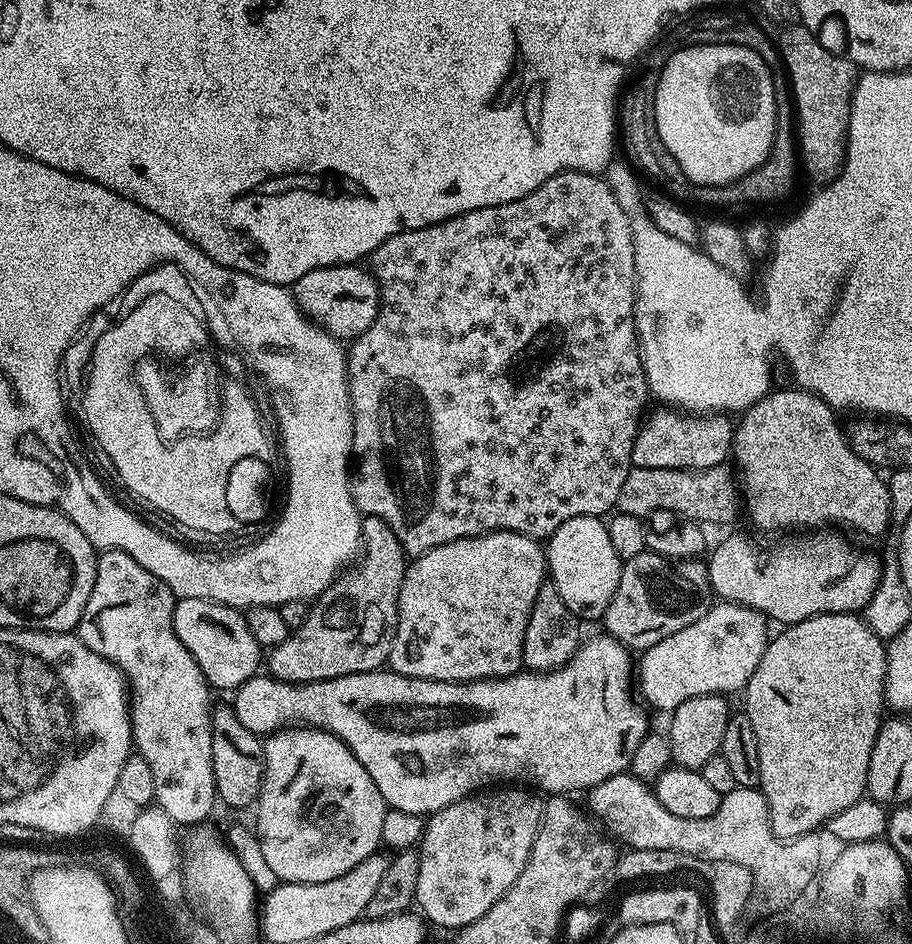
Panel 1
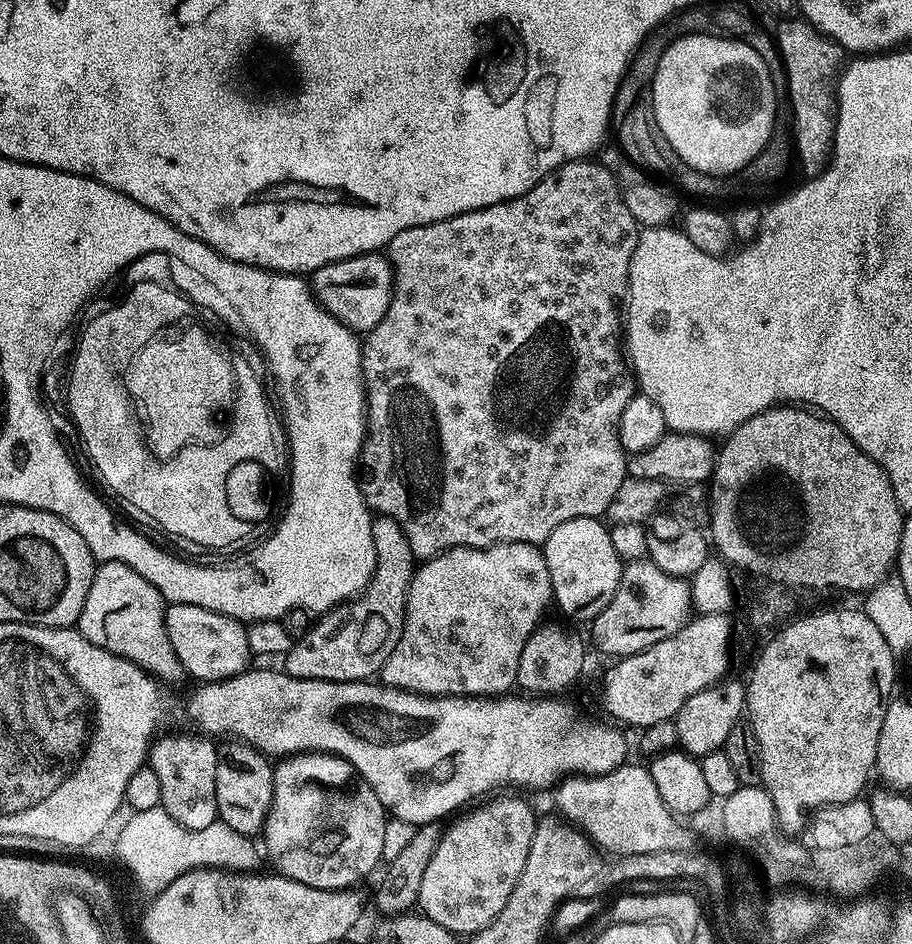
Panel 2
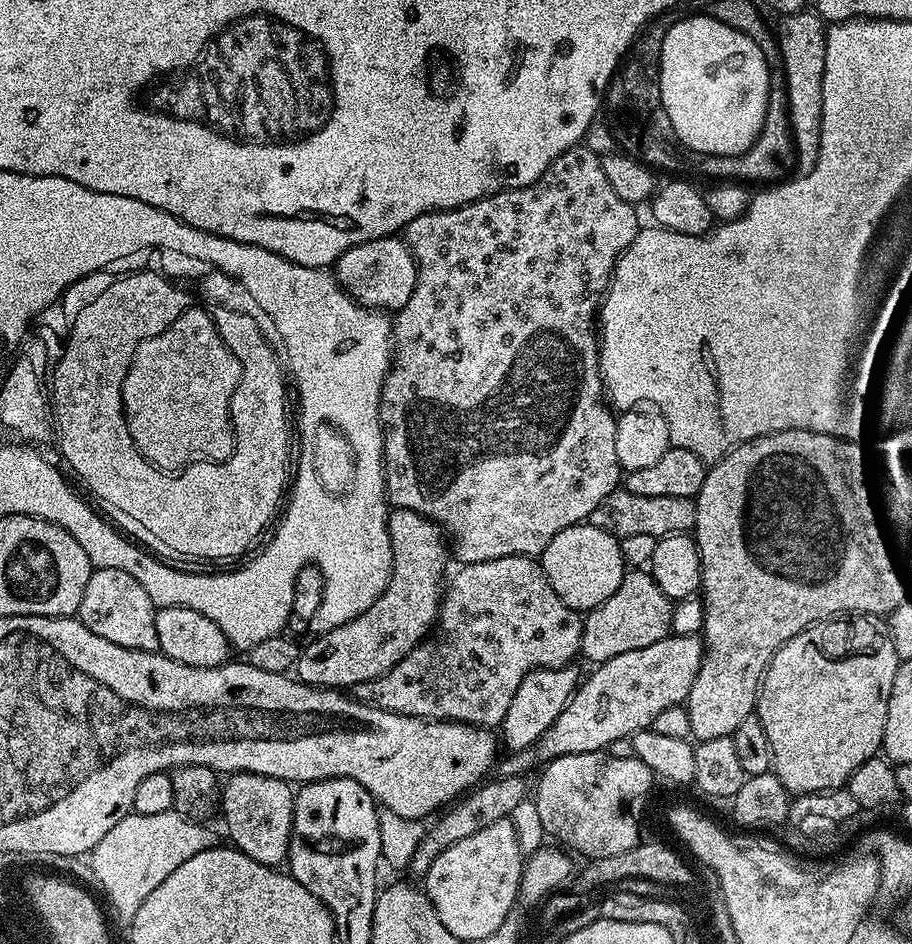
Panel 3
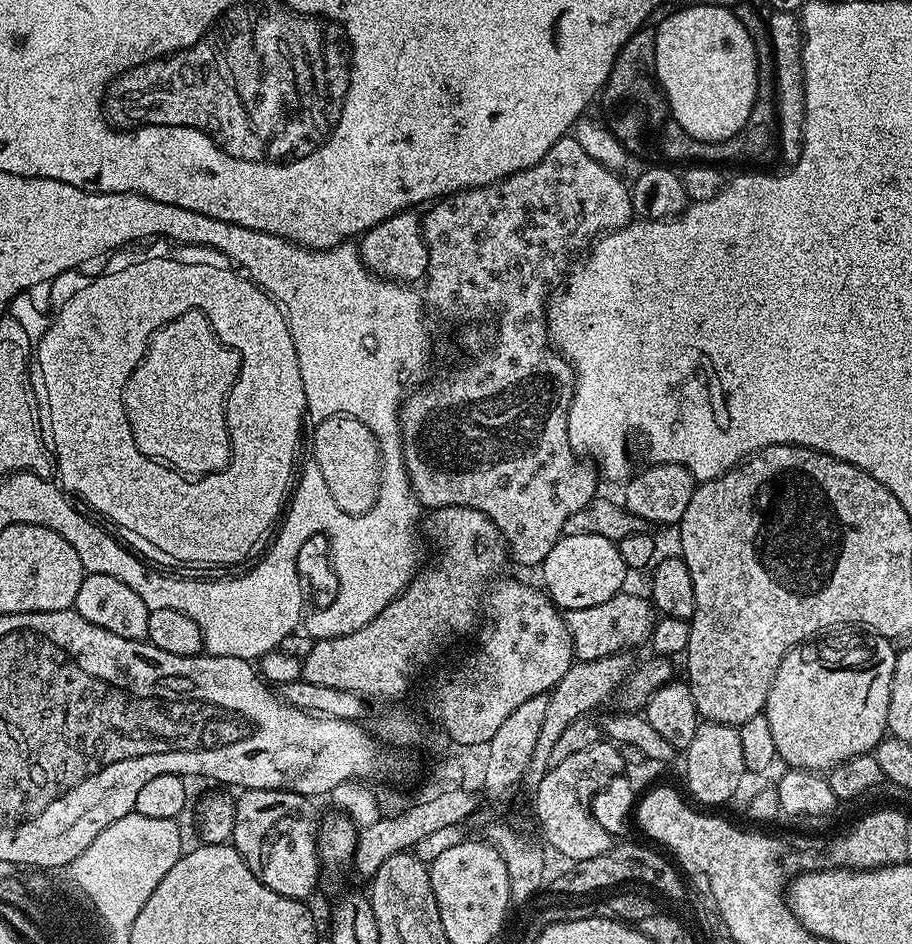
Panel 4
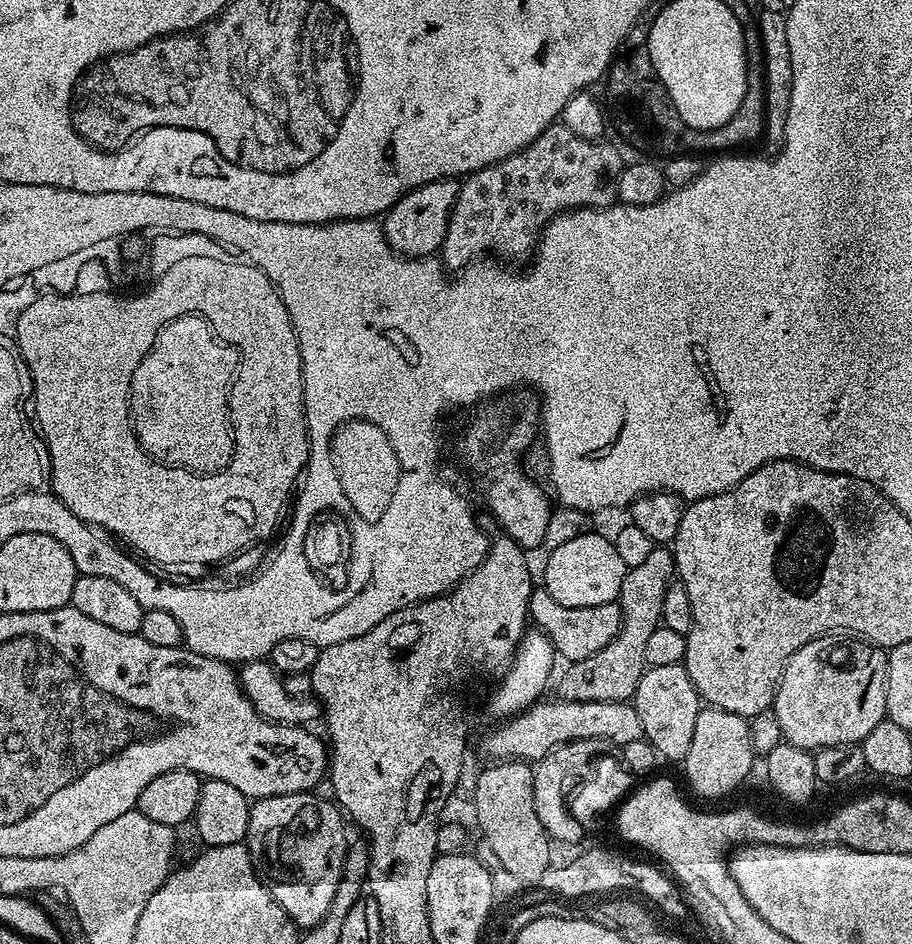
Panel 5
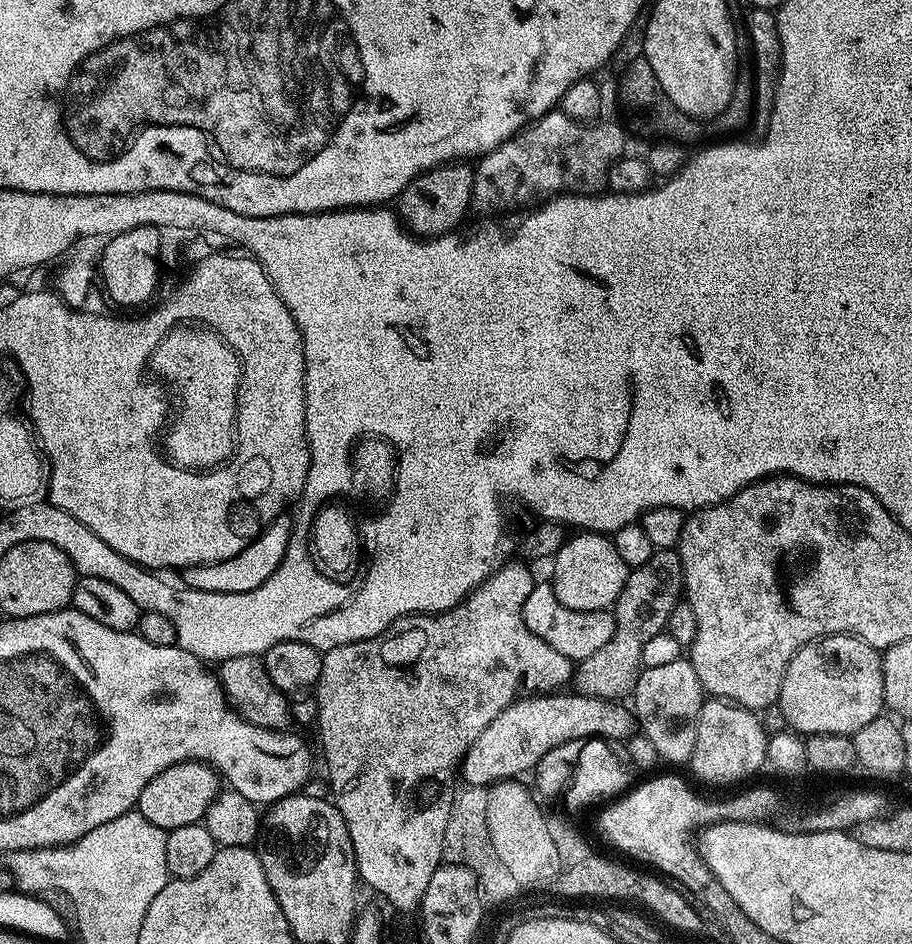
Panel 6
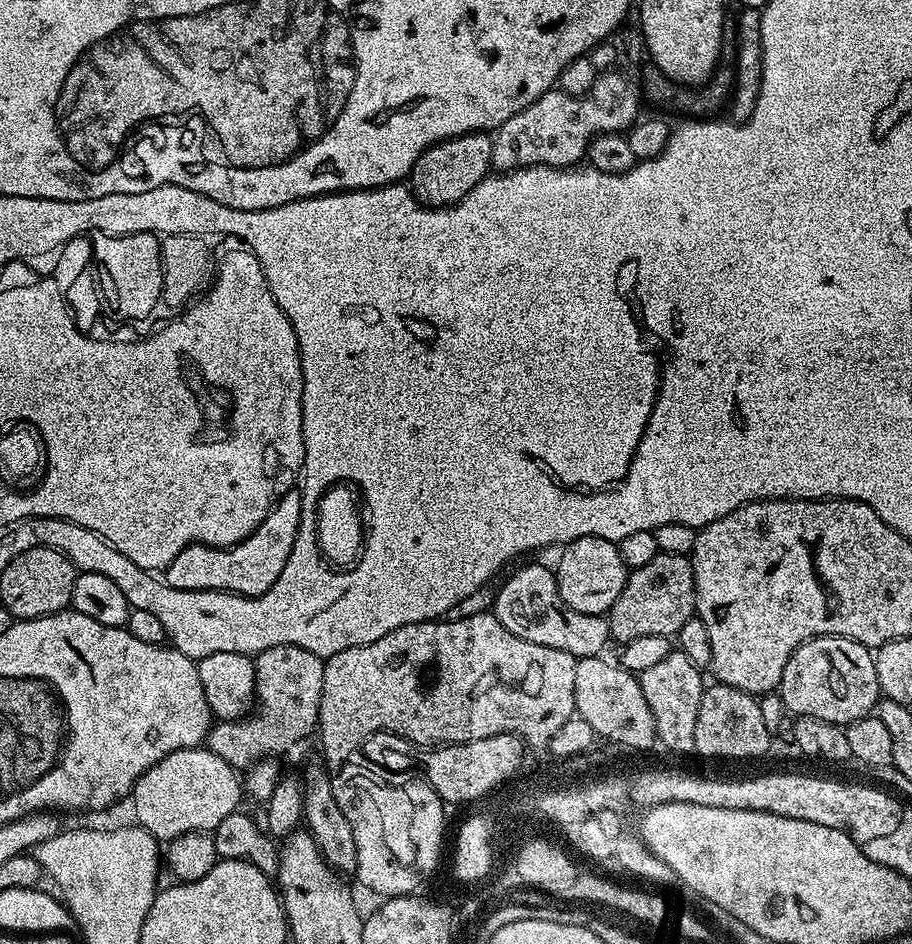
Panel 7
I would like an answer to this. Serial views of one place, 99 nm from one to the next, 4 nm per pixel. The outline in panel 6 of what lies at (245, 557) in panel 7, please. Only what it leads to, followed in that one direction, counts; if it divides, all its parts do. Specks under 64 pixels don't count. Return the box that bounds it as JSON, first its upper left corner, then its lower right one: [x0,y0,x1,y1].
[181,514,293,593]

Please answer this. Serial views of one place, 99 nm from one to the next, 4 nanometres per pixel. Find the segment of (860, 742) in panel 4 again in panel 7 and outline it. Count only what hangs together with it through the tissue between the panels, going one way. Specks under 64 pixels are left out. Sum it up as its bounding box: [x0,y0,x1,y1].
[778,636,881,726]

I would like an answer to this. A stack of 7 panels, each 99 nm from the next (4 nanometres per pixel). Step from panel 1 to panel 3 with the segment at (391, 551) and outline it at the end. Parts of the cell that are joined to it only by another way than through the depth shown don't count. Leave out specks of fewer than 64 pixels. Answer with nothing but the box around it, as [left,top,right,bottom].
[294,508,450,690]

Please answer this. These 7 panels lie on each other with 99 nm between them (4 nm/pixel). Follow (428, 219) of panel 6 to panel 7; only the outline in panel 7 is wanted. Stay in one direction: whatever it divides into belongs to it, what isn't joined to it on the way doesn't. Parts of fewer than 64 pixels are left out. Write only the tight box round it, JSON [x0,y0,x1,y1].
[410,131,493,208]

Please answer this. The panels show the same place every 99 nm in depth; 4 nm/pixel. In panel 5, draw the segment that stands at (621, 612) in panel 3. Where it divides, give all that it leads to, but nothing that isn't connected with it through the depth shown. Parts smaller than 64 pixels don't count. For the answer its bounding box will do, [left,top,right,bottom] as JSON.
[528,586,622,662]

